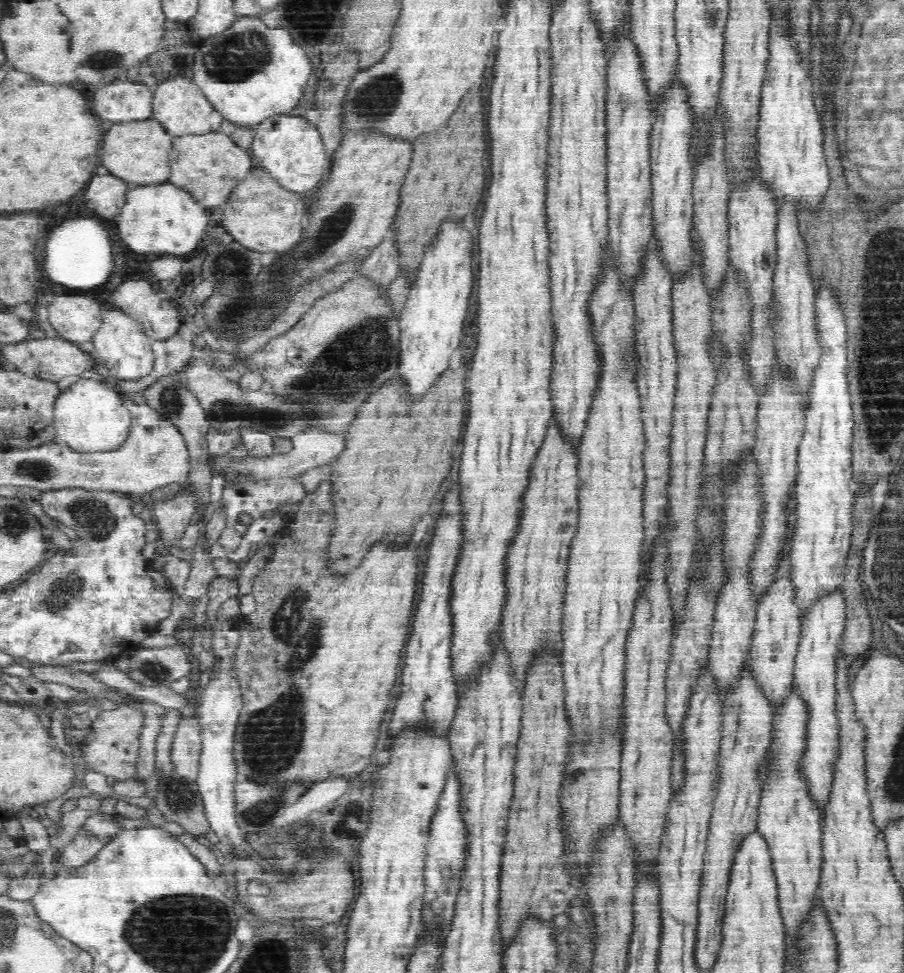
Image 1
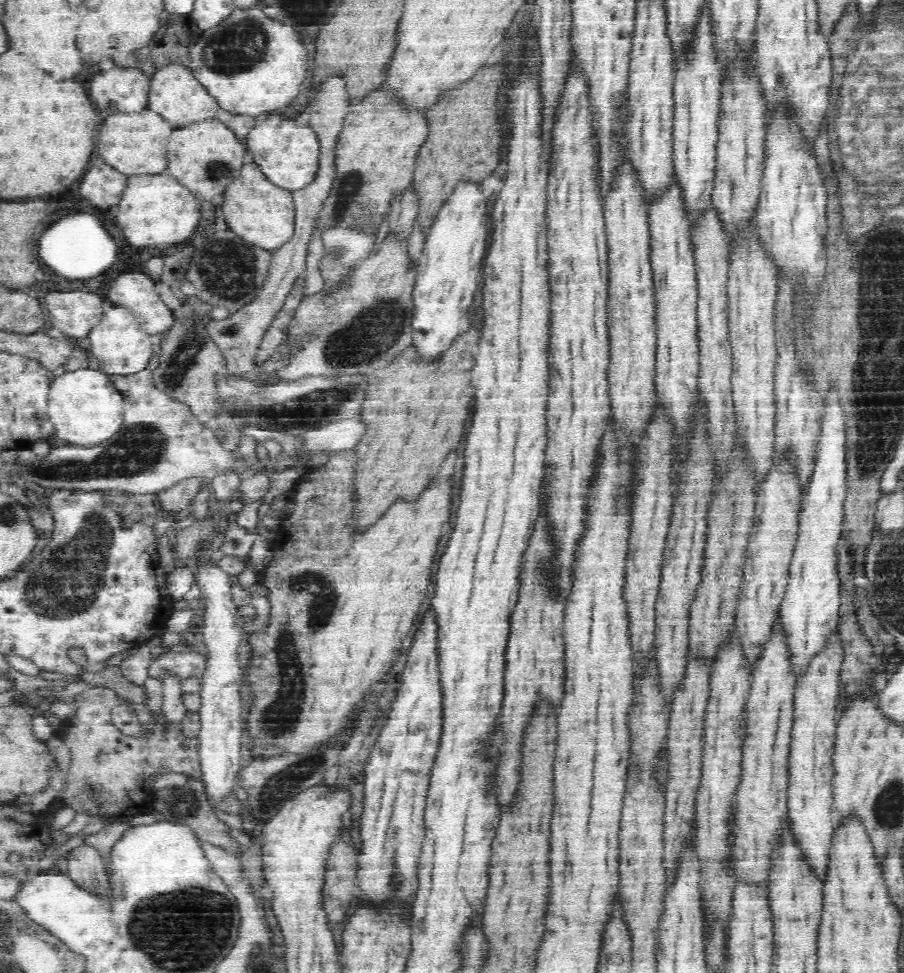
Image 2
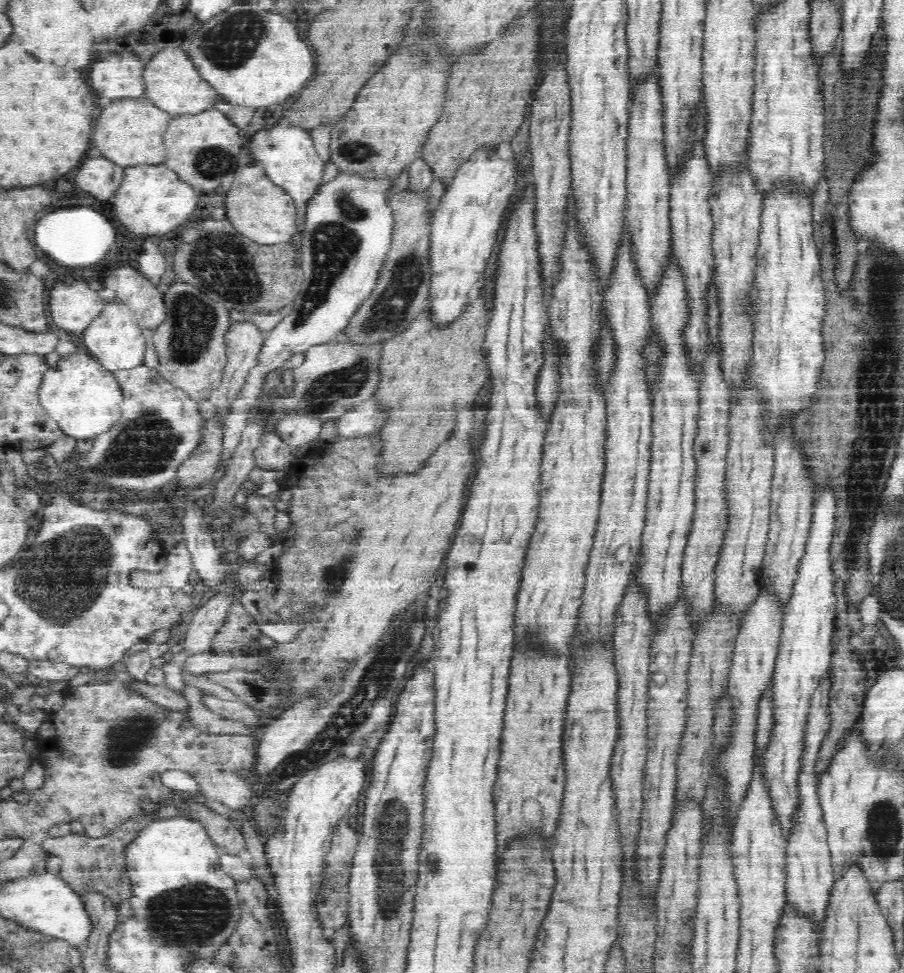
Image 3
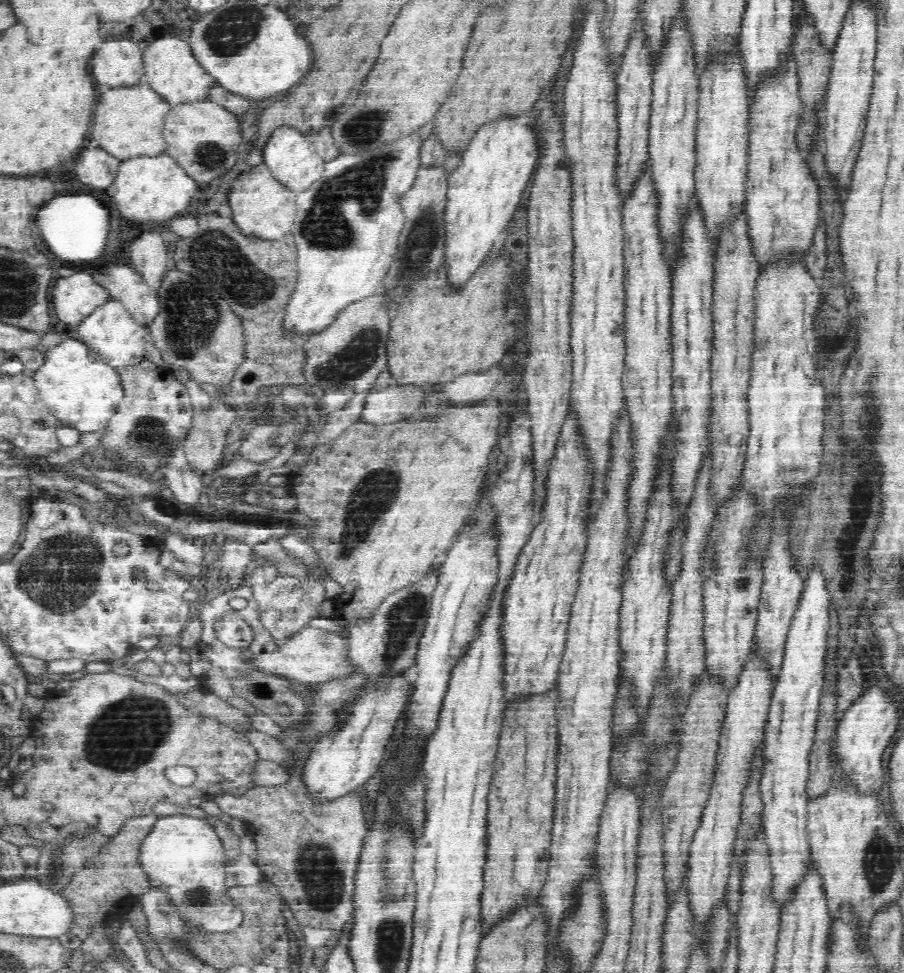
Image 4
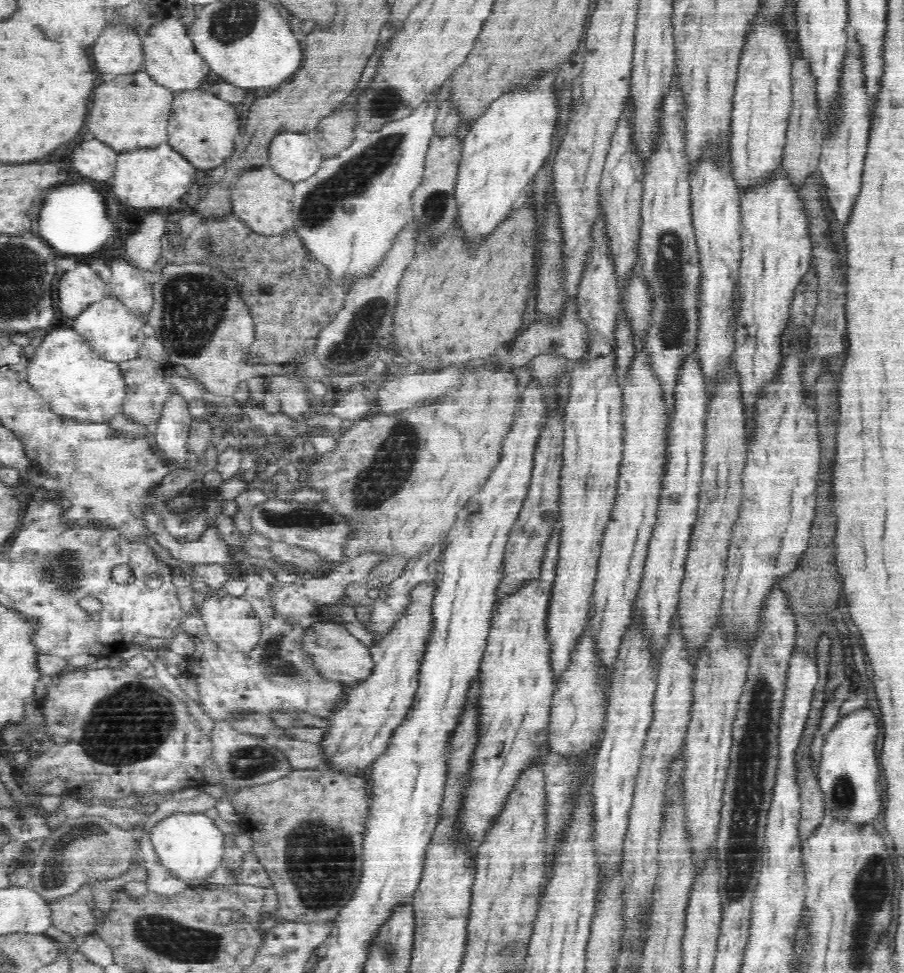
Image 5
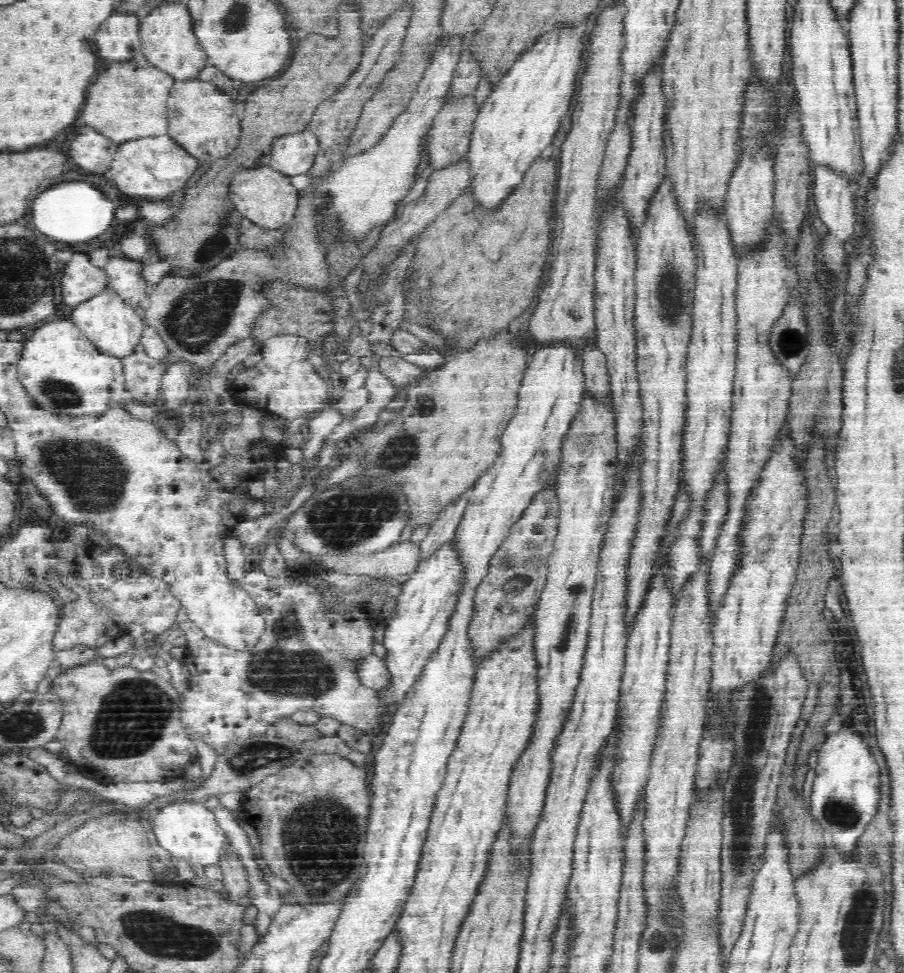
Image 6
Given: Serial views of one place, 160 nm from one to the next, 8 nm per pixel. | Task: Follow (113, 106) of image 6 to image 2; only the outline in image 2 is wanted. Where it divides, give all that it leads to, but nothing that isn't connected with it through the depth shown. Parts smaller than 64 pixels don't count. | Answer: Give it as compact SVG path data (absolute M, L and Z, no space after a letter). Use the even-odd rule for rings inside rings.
M144 108L140 112L112 112L98 126L96 150L106 164L127 175L164 172L168 161L168 136L173 128L167 118L150 108Z

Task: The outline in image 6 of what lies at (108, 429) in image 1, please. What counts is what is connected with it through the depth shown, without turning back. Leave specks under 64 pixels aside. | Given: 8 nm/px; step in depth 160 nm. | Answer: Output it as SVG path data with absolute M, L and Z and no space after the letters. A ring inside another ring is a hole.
M69 316L66 320L48 318L45 323L22 342L23 350L15 365L18 382L36 406L68 416L100 415L127 399L128 390L125 387L125 372L121 358L98 350L94 342L87 339L78 326L69 320Z

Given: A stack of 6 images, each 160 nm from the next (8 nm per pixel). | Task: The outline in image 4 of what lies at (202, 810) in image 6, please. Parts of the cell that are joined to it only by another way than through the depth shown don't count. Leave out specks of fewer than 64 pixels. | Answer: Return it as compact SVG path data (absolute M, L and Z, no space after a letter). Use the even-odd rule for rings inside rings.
M174 814L174 816L160 816L144 840L141 858L141 865L148 873L151 886L164 886L171 894L174 905L178 907L178 914L183 921L196 921L202 928L208 928L212 932L228 932L238 928L244 920L243 910L231 904L228 900L221 900L224 889L224 868L228 863L224 846L212 825L204 816L184 816L184 814Z

